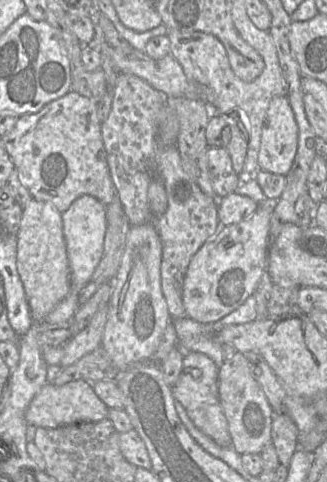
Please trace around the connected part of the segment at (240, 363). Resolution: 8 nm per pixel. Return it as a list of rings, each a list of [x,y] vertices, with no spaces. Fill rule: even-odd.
[[[237,351],[231,358],[224,360],[218,369],[219,399],[228,422],[228,430],[232,440],[232,446],[240,454],[260,454],[272,443],[272,421],[274,410],[270,406],[263,389],[251,373],[249,362],[244,353]]]

